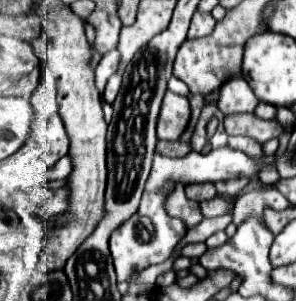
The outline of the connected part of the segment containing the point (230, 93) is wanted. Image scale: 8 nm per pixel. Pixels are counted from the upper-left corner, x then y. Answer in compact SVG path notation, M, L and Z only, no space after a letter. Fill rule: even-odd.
M241 80L241 82L229 82L229 86L221 90L221 98L217 106L225 116L231 116L231 114L255 112L257 104L259 100L253 94L251 86L247 84L247 80Z

